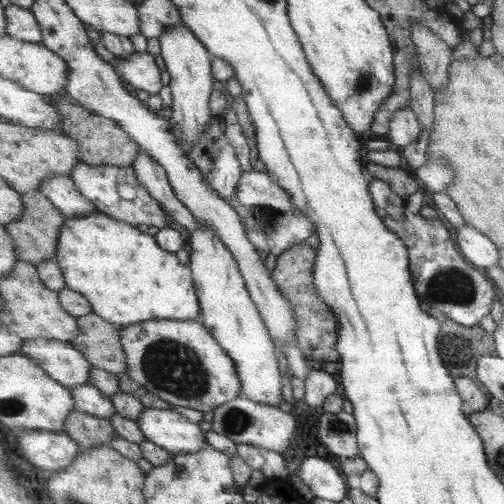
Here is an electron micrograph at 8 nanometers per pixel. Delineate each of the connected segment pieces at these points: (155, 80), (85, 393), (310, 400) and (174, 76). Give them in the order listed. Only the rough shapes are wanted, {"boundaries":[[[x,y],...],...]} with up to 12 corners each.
{"boundaries":[[[147,52],[115,60],[132,87],[150,95],[163,88],[161,68]],[[90,383],[72,388],[76,408],[110,420],[112,397]],[[315,365],[304,381],[304,402],[319,408],[339,390],[339,378]],[[187,25],[159,38],[175,133],[202,139],[212,56]]]}

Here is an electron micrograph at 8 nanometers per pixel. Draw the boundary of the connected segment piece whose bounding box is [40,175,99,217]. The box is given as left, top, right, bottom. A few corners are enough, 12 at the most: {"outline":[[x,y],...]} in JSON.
{"outline":[[53,175],[43,193],[67,217],[99,211],[72,177]]}

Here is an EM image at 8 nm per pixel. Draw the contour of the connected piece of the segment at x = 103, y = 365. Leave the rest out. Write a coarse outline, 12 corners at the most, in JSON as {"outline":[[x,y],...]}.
{"outline":[[78,316],[72,345],[97,367],[127,373],[120,328]]}

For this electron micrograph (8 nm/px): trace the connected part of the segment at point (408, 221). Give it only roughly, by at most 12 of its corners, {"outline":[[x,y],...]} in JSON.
{"outline":[[425,186],[404,219],[385,224],[407,244],[420,298],[473,328],[495,287],[465,260]]}

